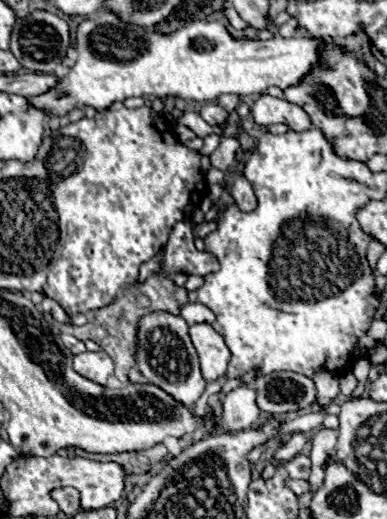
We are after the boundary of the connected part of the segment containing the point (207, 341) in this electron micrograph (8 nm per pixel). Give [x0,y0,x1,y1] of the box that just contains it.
[188,323,230,383]

